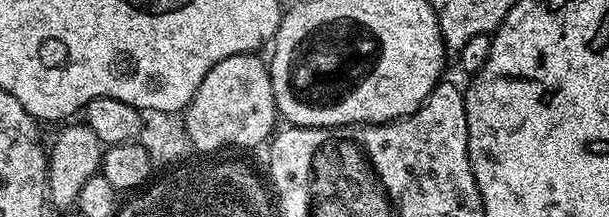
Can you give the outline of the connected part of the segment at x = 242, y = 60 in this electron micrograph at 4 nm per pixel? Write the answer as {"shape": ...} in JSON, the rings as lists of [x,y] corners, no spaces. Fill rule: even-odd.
{"shape":[[[247,52],[226,58],[202,78],[196,97],[183,113],[189,142],[196,152],[220,152],[223,148],[259,148],[273,135],[278,113],[269,65]]]}

